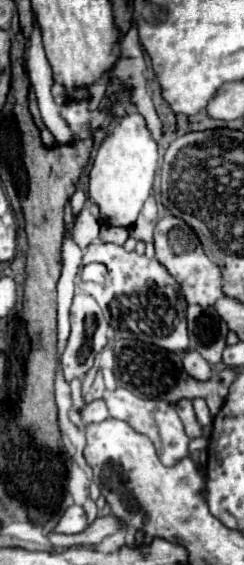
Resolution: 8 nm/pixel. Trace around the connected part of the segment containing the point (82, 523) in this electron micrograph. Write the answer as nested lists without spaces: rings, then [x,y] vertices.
[[[76,505],[76,513],[68,511],[56,531],[60,531],[60,533],[80,533],[80,531],[86,529],[86,523],[88,523],[88,519],[86,519],[84,509]]]

